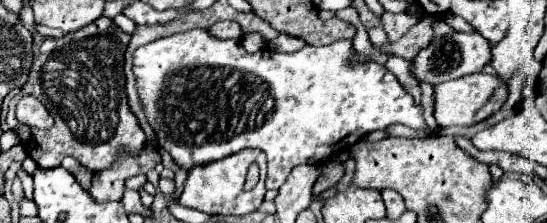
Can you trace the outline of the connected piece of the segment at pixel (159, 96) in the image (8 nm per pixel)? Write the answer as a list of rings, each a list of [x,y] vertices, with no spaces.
[[[190,29],[186,33],[176,33],[176,35],[170,35],[170,37],[162,37],[162,39],[156,39],[152,43],[144,45],[144,47],[138,47],[134,51],[134,75],[138,79],[138,93],[140,93],[146,117],[148,117],[154,133],[158,135],[158,145],[164,147],[180,167],[188,169],[188,167],[194,167],[196,163],[210,163],[210,161],[228,157],[234,151],[240,151],[240,149],[246,149],[246,147],[260,147],[268,157],[266,189],[278,189],[296,165],[312,163],[312,161],[322,163],[324,159],[328,161],[328,159],[332,159],[336,147],[342,145],[342,149],[350,149],[356,141],[360,141],[364,135],[368,135],[376,129],[384,129],[392,123],[402,123],[402,125],[408,125],[408,127],[418,129],[418,131],[426,131],[426,133],[432,131],[426,125],[422,105],[414,103],[414,97],[400,85],[396,75],[392,75],[384,65],[378,65],[374,61],[356,63],[356,61],[352,61],[354,55],[356,55],[356,49],[352,47],[352,39],[342,39],[342,41],[336,41],[332,45],[326,45],[326,47],[306,45],[304,49],[294,51],[294,53],[280,53],[280,51],[274,51],[274,49],[260,49],[256,53],[248,53],[238,39],[218,39],[218,37],[210,35],[208,29]]]

